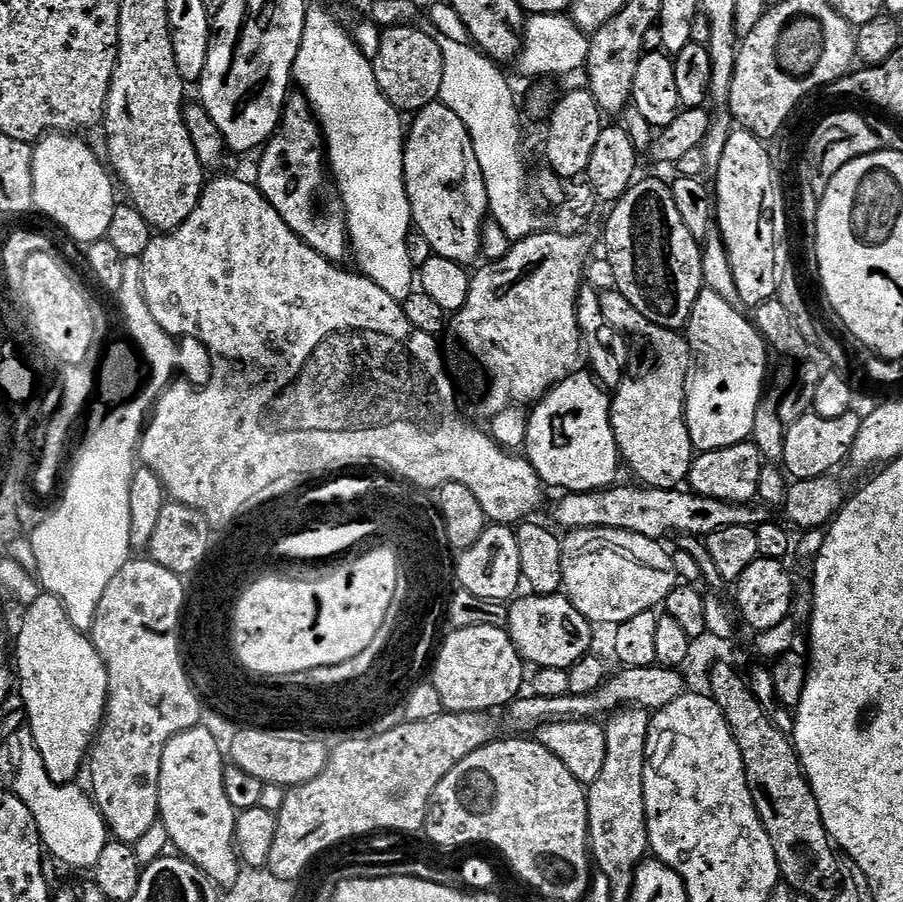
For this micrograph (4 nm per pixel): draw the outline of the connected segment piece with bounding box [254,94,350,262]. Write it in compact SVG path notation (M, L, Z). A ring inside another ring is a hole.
M303 94L289 95L284 104L284 113L280 116L280 127L267 144L263 145L259 153L260 165L256 168L254 183L260 189L261 194L268 199L270 206L282 214L286 226L298 234L302 242L306 242L318 254L333 262L349 259L350 241L348 238L348 219L344 213L344 203L340 197L340 190L332 178L326 159L326 145L324 132L320 128L320 121L312 110L312 103Z

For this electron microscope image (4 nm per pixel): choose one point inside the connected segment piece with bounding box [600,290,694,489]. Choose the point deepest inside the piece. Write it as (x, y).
(648, 420)

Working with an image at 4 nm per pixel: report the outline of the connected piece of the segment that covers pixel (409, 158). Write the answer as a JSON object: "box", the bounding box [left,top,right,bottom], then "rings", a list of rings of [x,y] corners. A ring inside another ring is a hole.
{"box":[404,102,489,266],"rings":[[[437,102],[426,106],[421,112],[415,113],[411,120],[404,141],[404,181],[415,231],[420,231],[421,238],[432,247],[435,255],[465,266],[475,265],[476,256],[478,260],[481,255],[480,233],[489,210],[486,182],[482,178],[482,166],[478,166],[478,158],[474,154],[474,142],[462,118],[458,118],[458,114],[454,114],[454,110],[445,104]]]}

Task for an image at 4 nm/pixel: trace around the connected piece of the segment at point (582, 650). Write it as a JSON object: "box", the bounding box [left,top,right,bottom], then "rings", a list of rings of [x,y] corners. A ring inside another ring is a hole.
{"box":[506,594,593,670],"rings":[[[528,594],[525,600],[519,600],[517,599],[508,608],[506,631],[515,642],[521,660],[529,665],[536,664],[537,669],[562,668],[567,670],[593,651],[593,625],[575,609],[566,595]]]}

